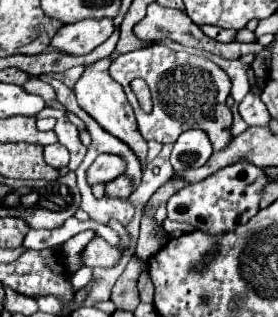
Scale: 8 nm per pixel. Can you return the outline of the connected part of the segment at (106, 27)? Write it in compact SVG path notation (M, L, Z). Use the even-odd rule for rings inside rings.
M81 20L77 24L65 24L53 36L51 46L65 54L89 54L103 44L113 32L113 20Z

